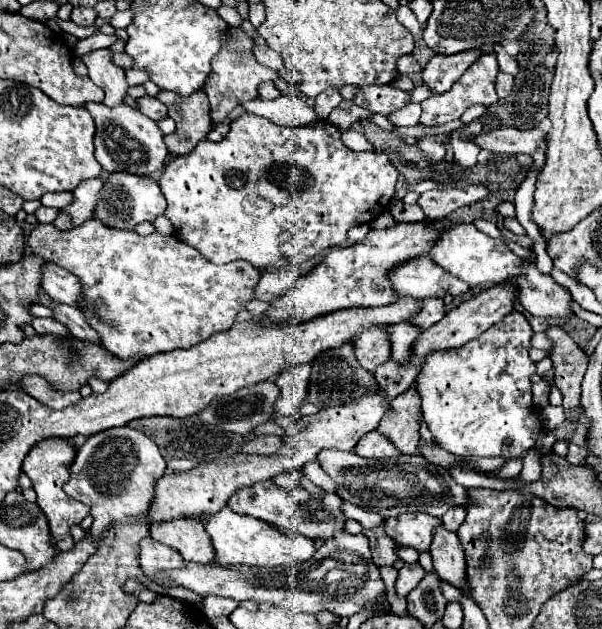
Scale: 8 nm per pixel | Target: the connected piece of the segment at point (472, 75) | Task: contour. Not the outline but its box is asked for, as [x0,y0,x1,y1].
[420,53,498,127]

